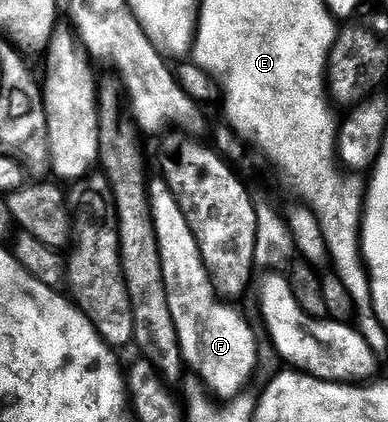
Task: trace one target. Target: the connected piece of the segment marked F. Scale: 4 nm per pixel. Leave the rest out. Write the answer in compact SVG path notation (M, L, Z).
M150 179L147 184L149 206L153 211L153 225L163 262L167 302L171 302L171 318L175 318L181 352L185 355L186 365L197 371L198 378L219 399L225 400L221 402L236 401L257 372L257 336L245 321L244 314L219 295L179 202L173 197L166 180L156 179Z

